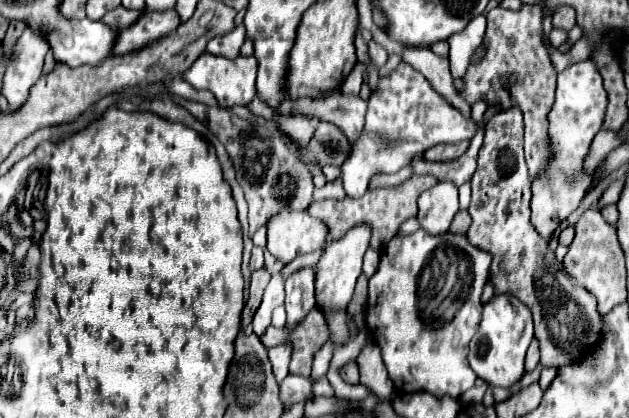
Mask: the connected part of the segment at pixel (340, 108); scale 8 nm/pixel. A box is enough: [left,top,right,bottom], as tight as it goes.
[278,92,366,142]

